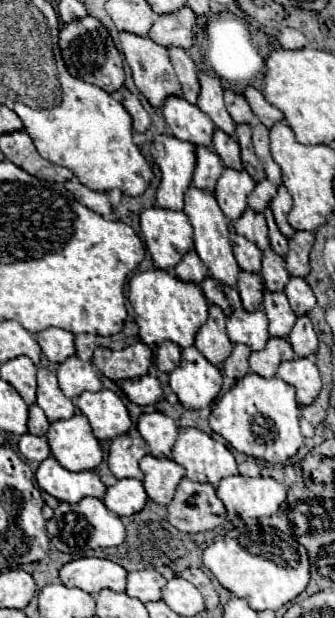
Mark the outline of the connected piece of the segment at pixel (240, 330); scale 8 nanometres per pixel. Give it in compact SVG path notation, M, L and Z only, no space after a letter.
M237 309L227 317L227 335L233 343L245 343L253 351L263 349L269 339L265 311L245 311Z

